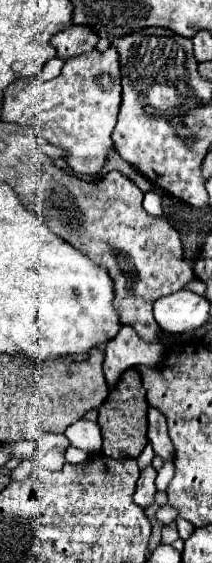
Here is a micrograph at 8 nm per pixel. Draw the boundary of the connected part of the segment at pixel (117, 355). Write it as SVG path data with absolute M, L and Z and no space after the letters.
M122 326L116 338L106 344L104 378L108 386L114 388L120 376L124 374L124 370L138 366L138 364L158 366L162 356L164 356L162 344L140 340L132 326Z

